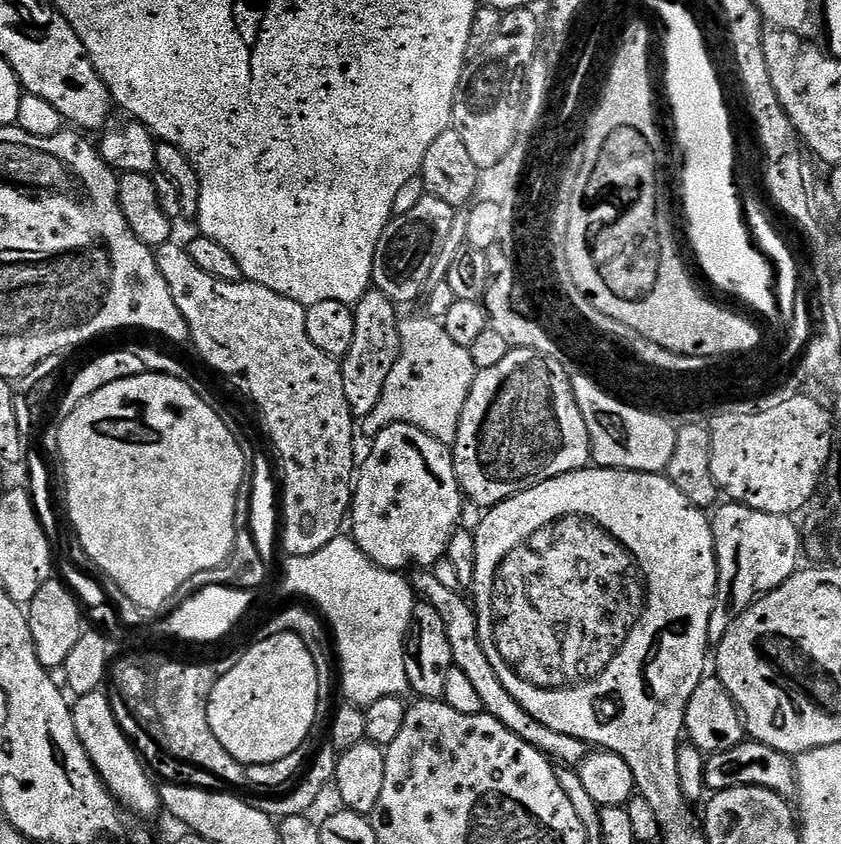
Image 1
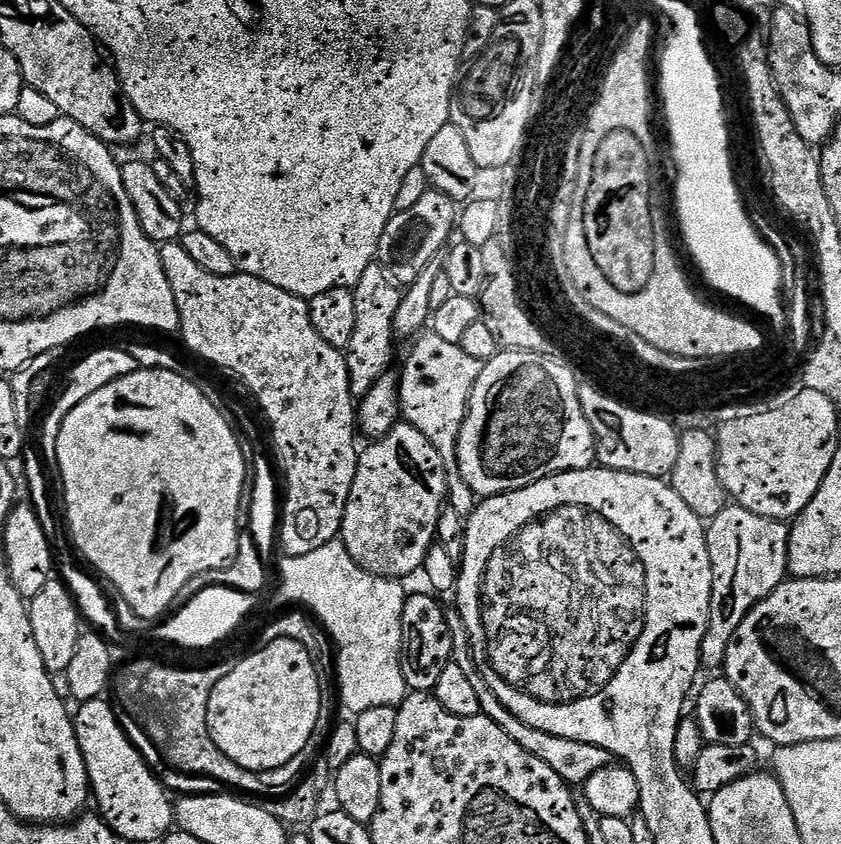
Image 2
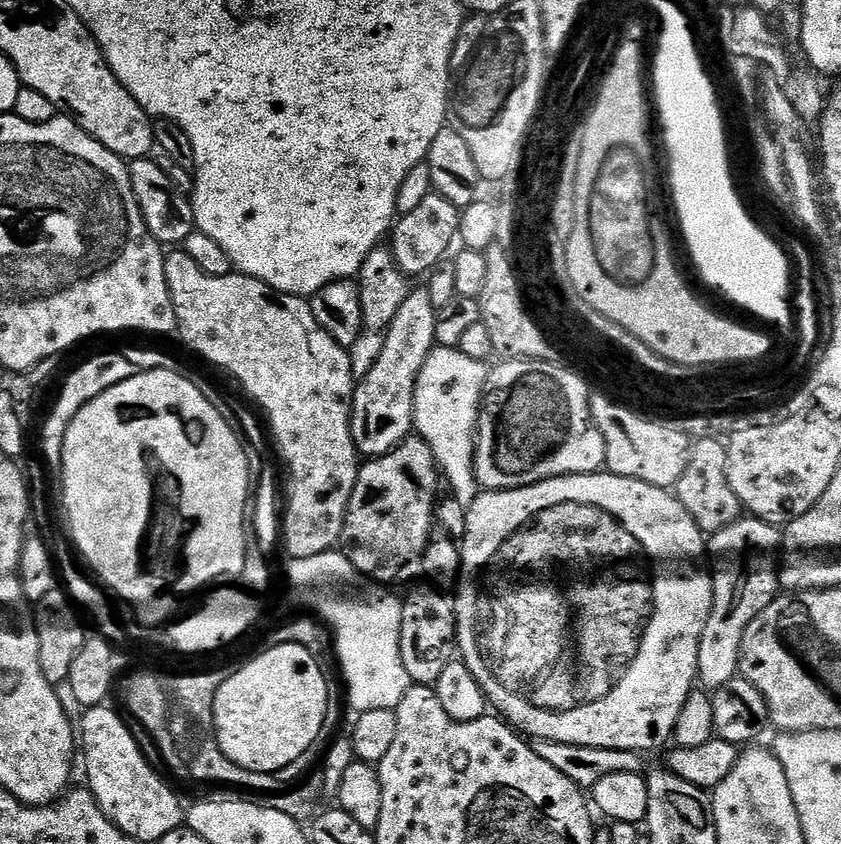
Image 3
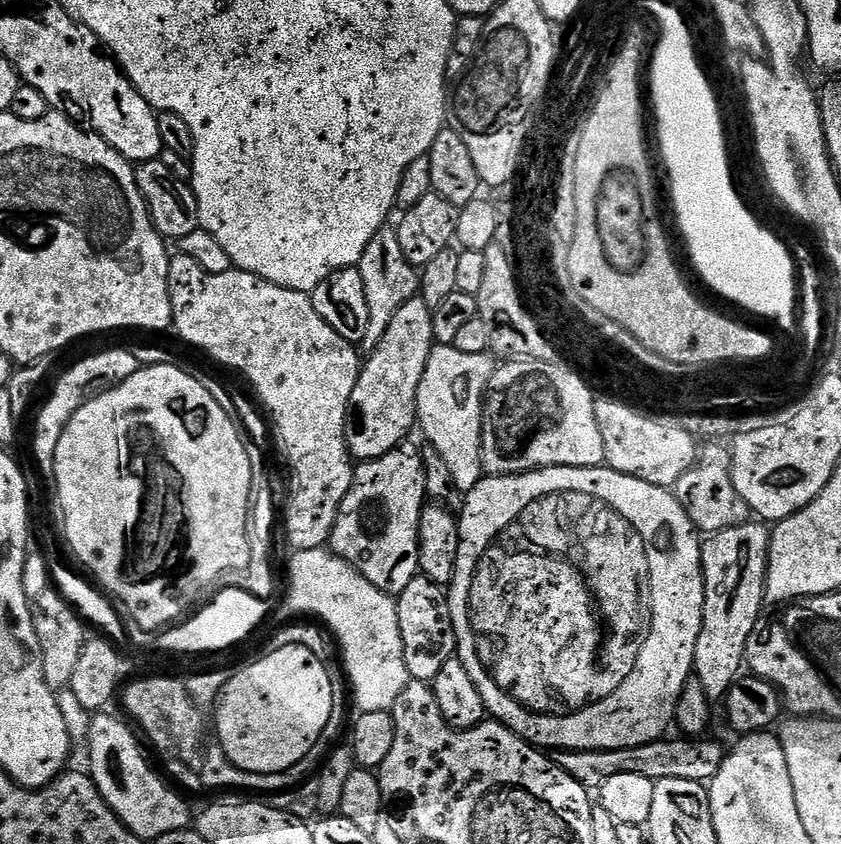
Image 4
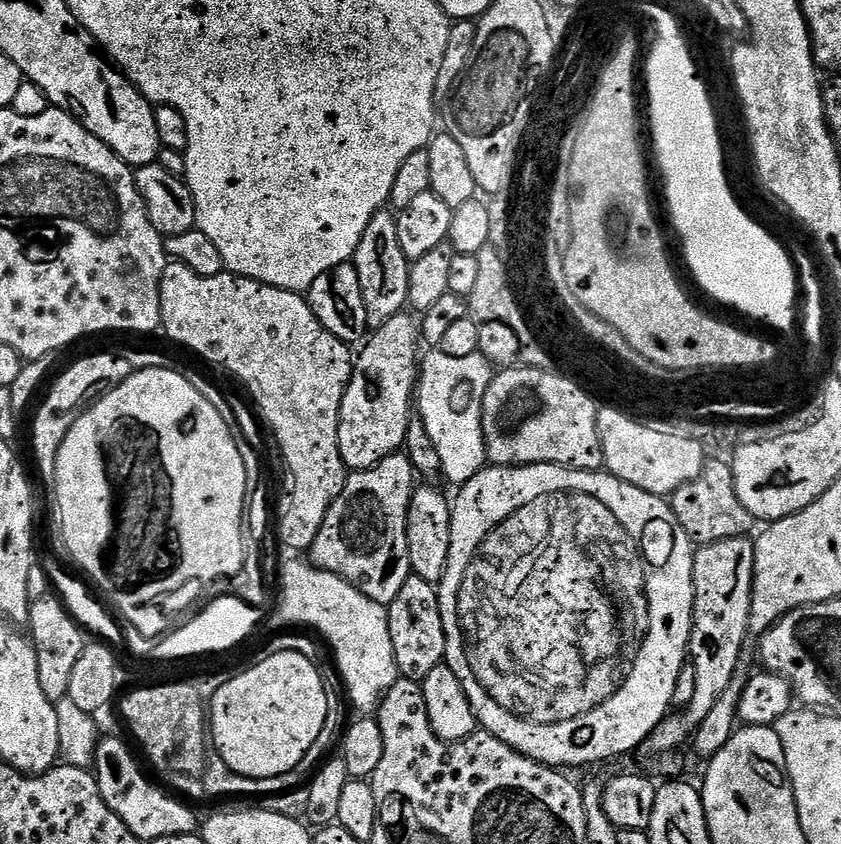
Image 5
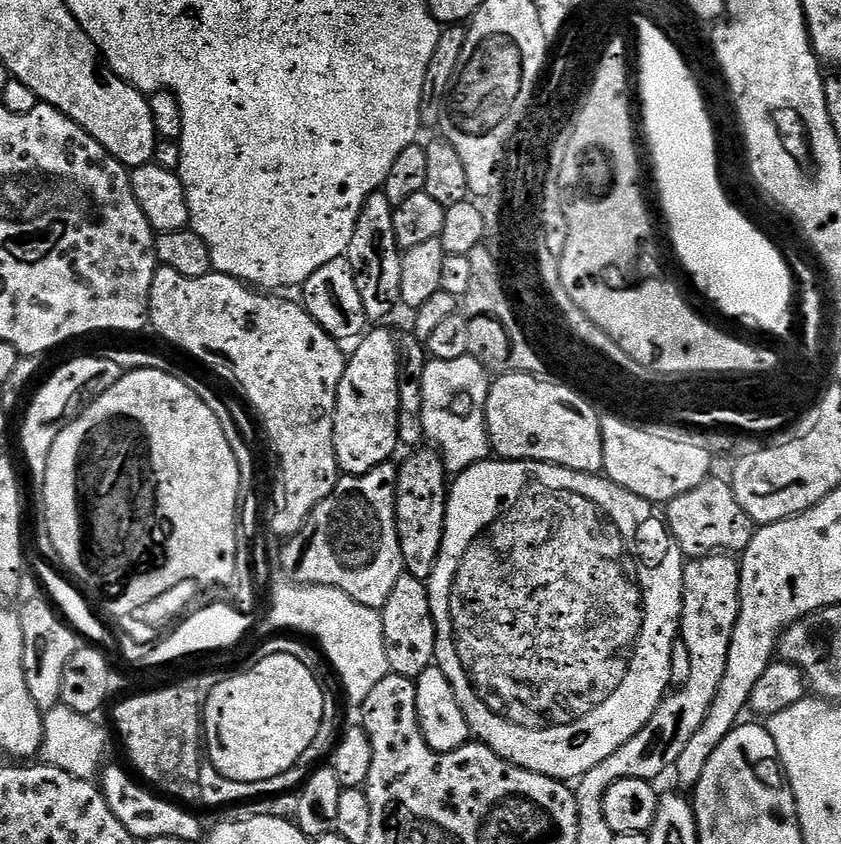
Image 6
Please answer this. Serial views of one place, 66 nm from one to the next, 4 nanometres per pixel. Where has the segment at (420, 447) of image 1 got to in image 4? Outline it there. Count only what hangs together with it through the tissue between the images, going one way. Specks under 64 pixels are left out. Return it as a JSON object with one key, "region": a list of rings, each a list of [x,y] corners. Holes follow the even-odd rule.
{"region":[[[408,447],[395,448],[377,460],[365,460],[355,465],[352,485],[336,510],[330,535],[331,554],[349,564],[370,586],[393,598],[406,590],[420,572],[418,526],[420,511],[426,506],[426,485],[421,453]]]}

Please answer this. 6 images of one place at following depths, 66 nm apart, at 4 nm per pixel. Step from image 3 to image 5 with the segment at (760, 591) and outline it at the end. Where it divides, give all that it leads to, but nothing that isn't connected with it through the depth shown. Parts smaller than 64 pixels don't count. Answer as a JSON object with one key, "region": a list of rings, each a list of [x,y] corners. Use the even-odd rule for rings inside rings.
{"region":[[[739,536],[738,538],[726,538],[722,542],[714,542],[713,544],[705,544],[695,549],[692,561],[694,562],[694,610],[692,611],[692,637],[688,643],[688,651],[690,653],[690,662],[694,666],[695,671],[695,689],[694,696],[683,710],[673,711],[671,714],[665,716],[663,722],[654,729],[653,732],[644,739],[642,748],[643,751],[648,751],[652,758],[659,758],[661,756],[670,756],[679,753],[680,747],[687,745],[691,741],[696,727],[704,721],[706,714],[710,714],[710,710],[714,710],[714,702],[718,702],[718,698],[722,698],[722,694],[730,686],[730,682],[737,679],[738,672],[736,667],[740,664],[740,655],[744,652],[744,639],[749,639],[750,633],[748,630],[748,623],[750,622],[750,606],[752,605],[752,583],[754,582],[754,554],[756,553],[756,545],[748,536]]]}

